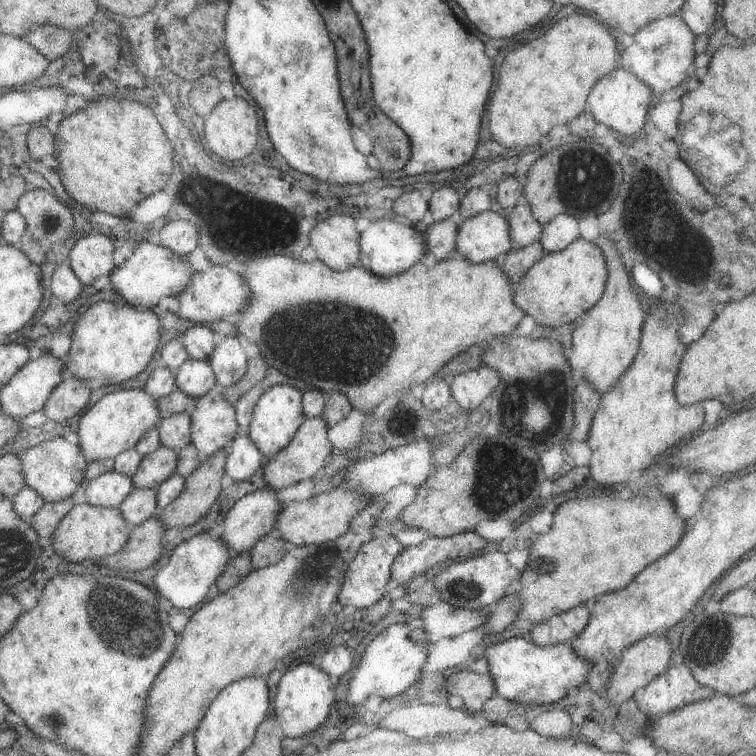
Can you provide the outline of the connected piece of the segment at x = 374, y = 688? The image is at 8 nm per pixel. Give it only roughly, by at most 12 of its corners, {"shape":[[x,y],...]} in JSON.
{"shape":[[415,622],[389,625],[365,646],[345,704],[415,686],[427,660]]}

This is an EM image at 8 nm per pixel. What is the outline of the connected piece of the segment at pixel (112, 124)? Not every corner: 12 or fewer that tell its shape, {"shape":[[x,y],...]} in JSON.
{"shape":[[96,98],[23,152],[125,220],[162,190],[172,146],[144,104]]}

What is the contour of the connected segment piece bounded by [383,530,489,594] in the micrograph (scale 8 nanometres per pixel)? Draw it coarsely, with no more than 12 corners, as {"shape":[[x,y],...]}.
{"shape":[[471,530],[427,537],[391,564],[383,594],[439,562],[482,552],[489,543]]}

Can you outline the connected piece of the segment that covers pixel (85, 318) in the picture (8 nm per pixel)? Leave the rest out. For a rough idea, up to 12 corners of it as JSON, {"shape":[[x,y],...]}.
{"shape":[[99,301],[74,318],[64,369],[131,381],[160,334],[149,308]]}

